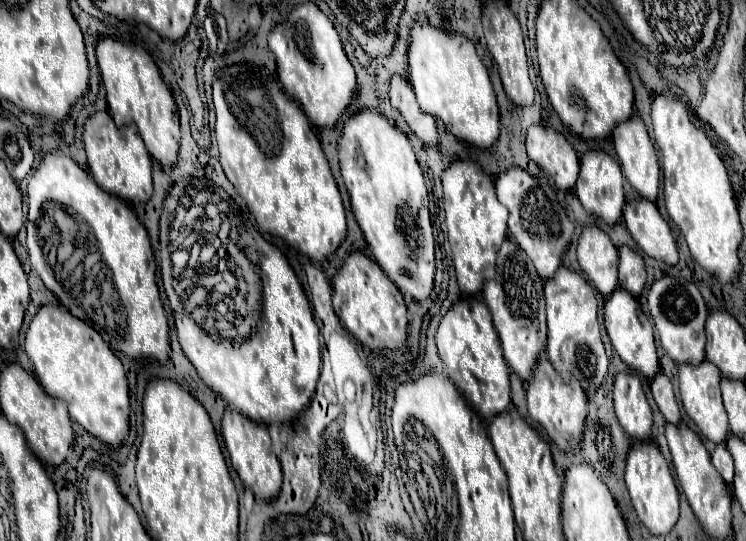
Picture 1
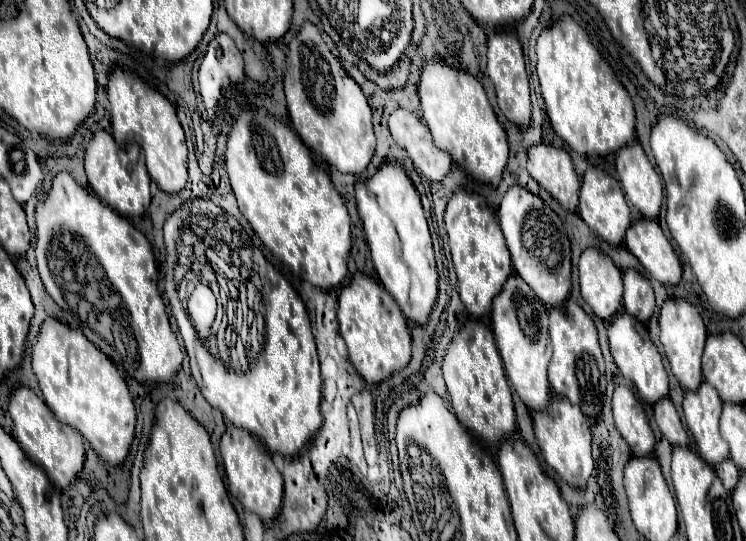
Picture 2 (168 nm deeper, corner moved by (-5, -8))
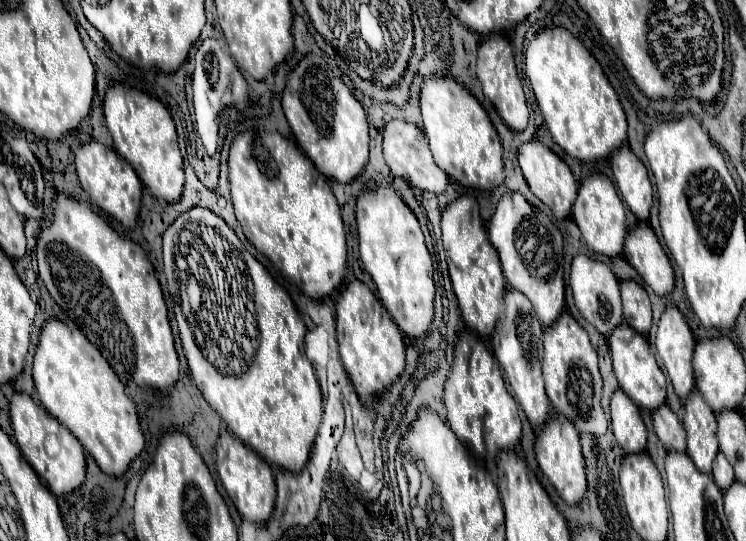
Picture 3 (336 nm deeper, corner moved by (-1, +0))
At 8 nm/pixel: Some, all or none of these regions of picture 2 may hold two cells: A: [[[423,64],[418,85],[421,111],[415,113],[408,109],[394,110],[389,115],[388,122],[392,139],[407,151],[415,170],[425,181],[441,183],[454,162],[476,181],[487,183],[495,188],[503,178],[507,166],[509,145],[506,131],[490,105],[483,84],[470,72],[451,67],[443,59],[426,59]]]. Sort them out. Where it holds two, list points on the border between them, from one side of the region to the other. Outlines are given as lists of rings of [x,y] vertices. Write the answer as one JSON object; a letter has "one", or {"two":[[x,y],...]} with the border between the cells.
{"A":{"two":[[420,113],[433,141],[453,161]]}}

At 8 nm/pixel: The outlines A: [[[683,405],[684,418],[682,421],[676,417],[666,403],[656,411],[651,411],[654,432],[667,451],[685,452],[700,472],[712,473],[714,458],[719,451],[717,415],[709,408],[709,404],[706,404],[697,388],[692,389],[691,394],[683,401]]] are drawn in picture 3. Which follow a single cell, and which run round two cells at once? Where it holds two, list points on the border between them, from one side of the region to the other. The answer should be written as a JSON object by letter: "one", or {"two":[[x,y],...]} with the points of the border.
{"A":{"two":[[681,421],[686,436],[685,452]]}}

